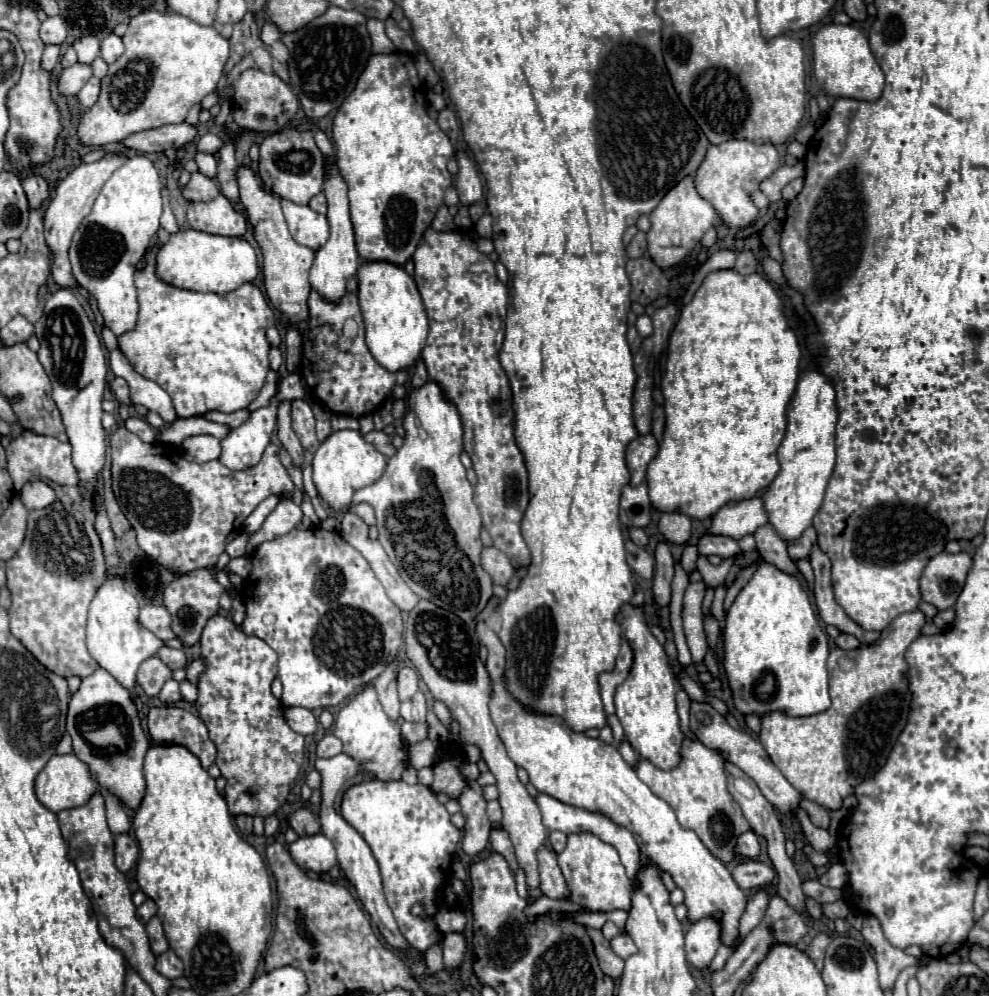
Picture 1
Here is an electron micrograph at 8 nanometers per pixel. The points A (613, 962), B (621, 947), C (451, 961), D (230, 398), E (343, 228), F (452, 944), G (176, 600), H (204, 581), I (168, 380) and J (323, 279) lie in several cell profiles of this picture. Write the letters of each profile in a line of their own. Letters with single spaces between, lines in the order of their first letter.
A
B
C F
D I
E J
G H

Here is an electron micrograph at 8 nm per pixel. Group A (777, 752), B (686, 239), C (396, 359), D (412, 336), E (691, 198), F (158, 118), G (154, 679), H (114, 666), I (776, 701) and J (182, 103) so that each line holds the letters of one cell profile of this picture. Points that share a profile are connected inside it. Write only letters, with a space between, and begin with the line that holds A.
A
B E
C D
F J
G
H
I

